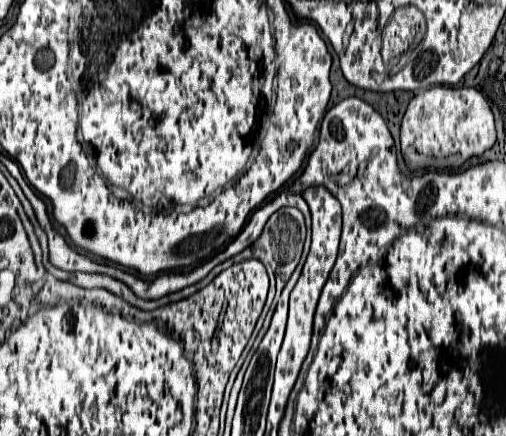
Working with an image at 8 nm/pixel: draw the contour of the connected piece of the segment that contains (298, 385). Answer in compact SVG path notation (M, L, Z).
M316 308L316 312L314 315L313 335L312 335L310 350L302 364L298 379L291 391L291 394L293 394L295 390L297 390L297 395L298 395L299 391L303 387L309 366L311 365L311 362L313 361L313 358L318 348L319 339L322 333L321 331L323 331L325 324L326 324L325 314L328 314L328 313L329 312L323 312L323 314L321 314L321 312L319 312L319 308Z

